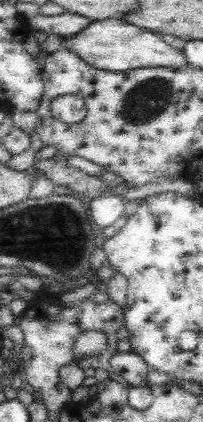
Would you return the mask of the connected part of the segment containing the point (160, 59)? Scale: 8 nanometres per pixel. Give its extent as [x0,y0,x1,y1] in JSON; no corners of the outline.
[60,18,187,72]

